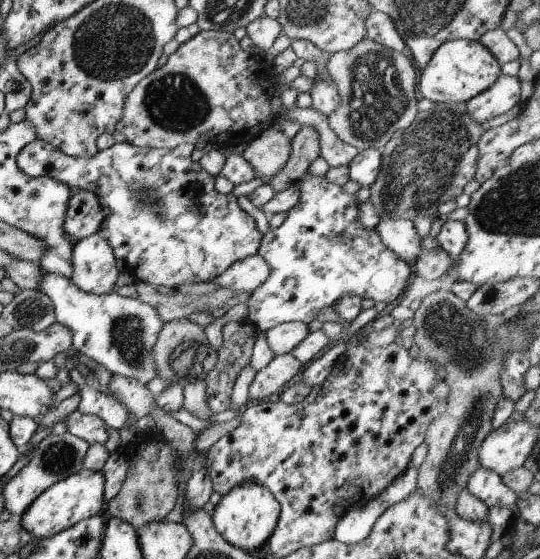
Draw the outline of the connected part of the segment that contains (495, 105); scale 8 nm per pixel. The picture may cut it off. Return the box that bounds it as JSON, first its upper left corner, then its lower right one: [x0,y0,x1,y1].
[466,74,520,123]

